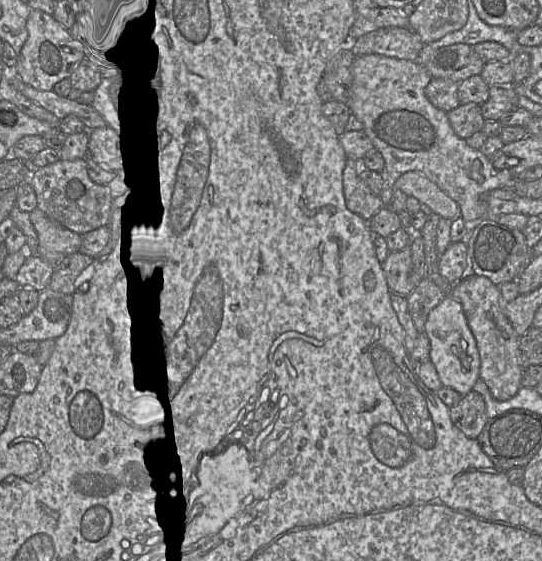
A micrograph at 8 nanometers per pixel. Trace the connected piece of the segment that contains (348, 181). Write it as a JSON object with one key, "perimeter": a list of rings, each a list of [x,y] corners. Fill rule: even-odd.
{"perimeter":[[[347,159],[343,171],[343,189],[346,205],[352,212],[369,221],[385,205],[379,195],[374,194],[359,177],[355,162]]]}

